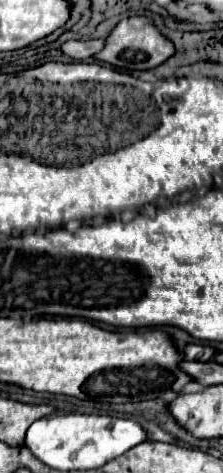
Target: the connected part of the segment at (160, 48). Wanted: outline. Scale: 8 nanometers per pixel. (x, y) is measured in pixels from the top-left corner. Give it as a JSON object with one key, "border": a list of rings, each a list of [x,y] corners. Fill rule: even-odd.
{"border":[[[138,16],[134,18],[122,18],[108,34],[104,48],[94,54],[94,60],[106,62],[118,70],[136,72],[136,70],[152,70],[166,62],[174,54],[174,46],[170,40],[166,40],[152,24],[144,24],[138,28]]]}

